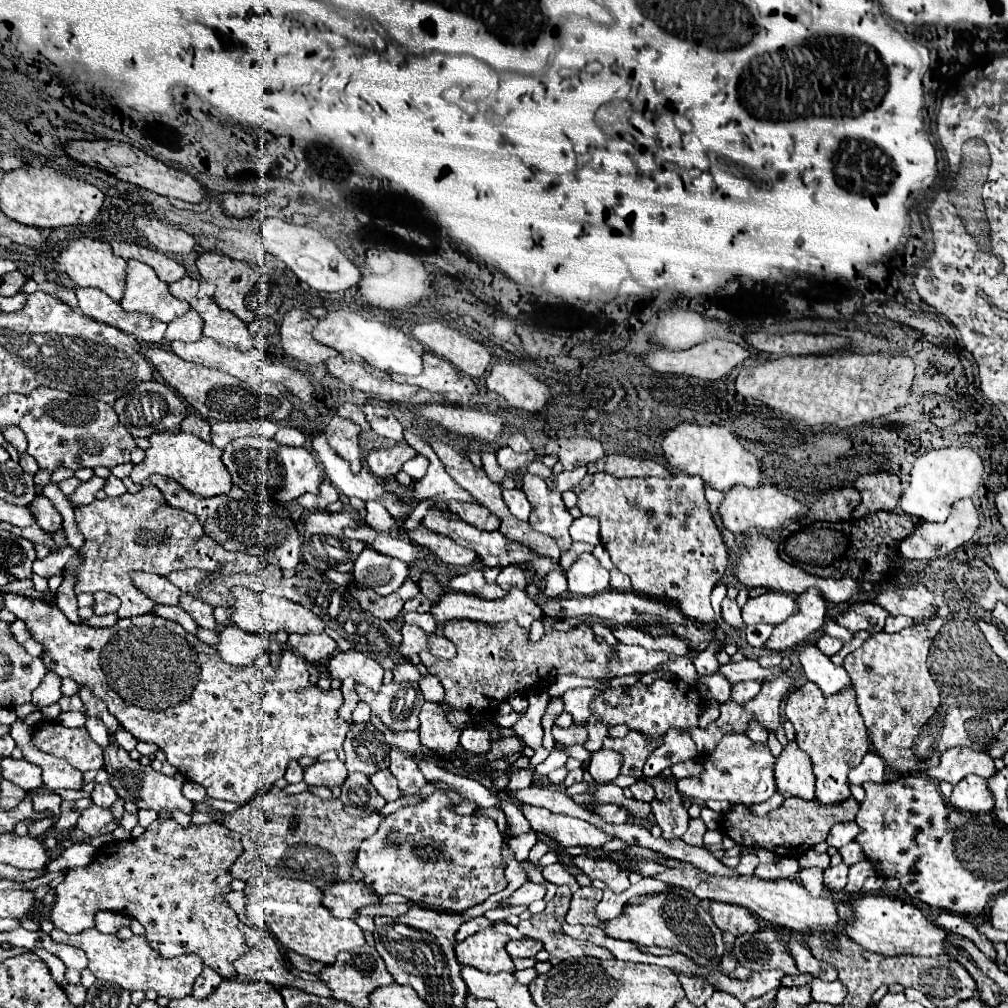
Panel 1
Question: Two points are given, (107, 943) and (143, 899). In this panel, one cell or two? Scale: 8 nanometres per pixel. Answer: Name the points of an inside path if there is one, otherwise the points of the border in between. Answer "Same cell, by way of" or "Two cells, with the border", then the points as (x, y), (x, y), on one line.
Two cells, with the border (55, 927), (59, 928), (60, 930), (63, 930), (64, 932), (67, 932), (69, 935), (79, 934), (80, 932), (87, 930), (88, 928), (95, 927)

